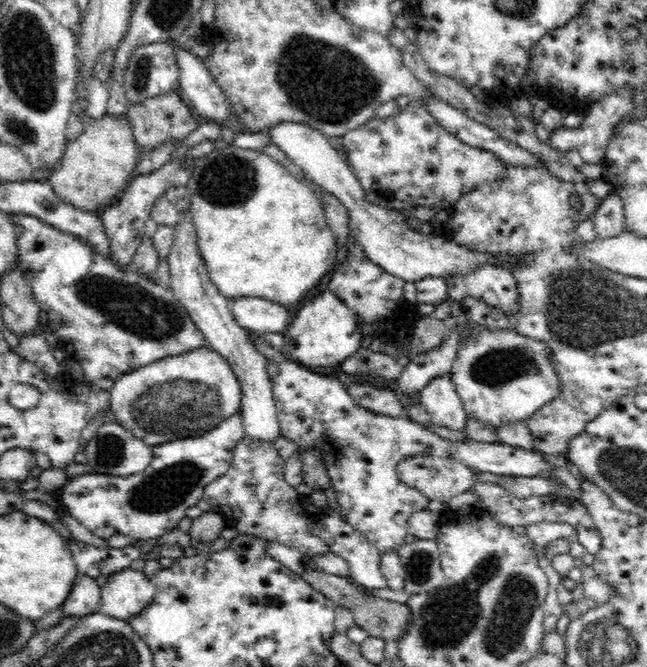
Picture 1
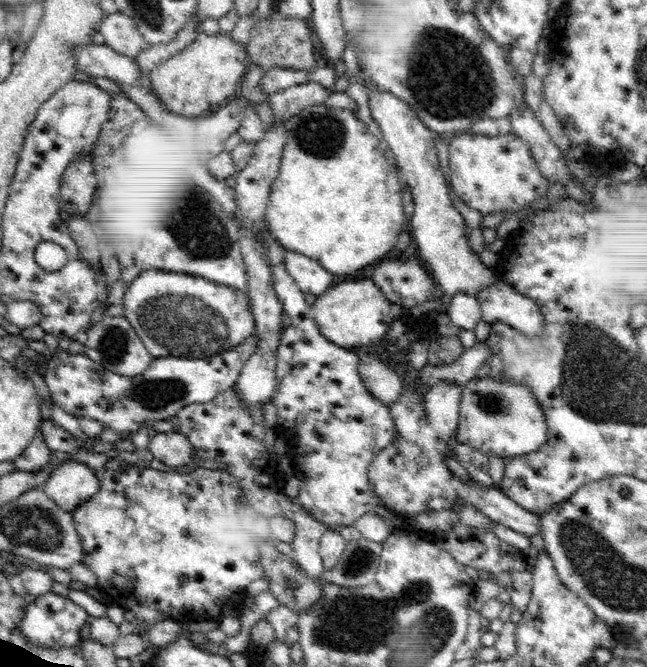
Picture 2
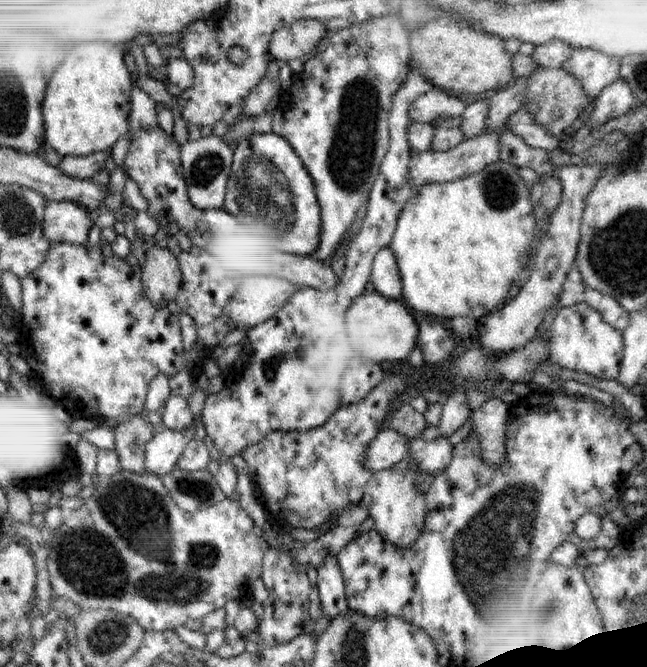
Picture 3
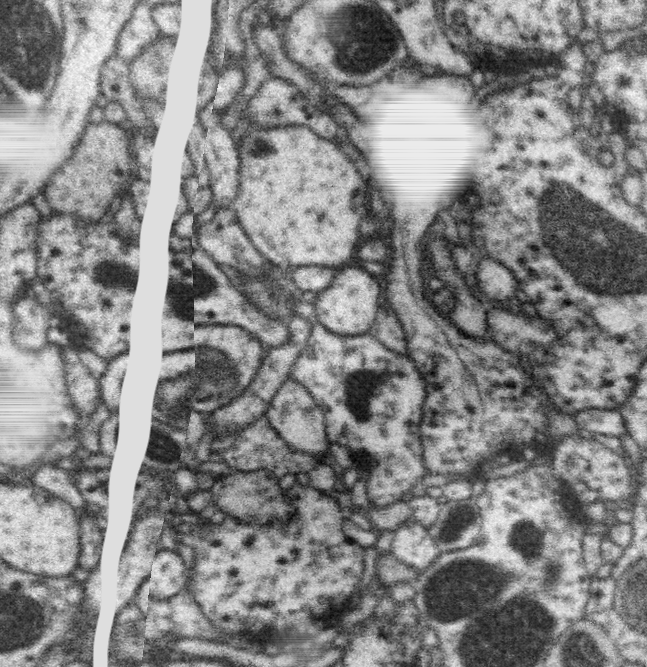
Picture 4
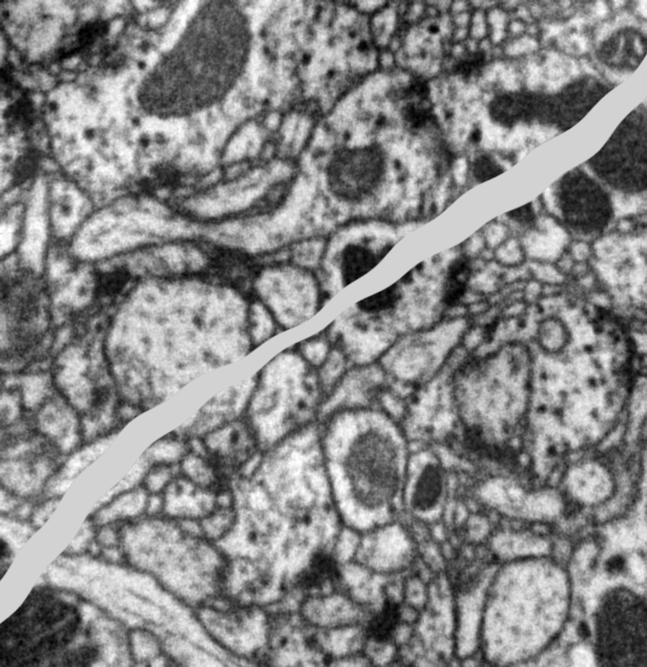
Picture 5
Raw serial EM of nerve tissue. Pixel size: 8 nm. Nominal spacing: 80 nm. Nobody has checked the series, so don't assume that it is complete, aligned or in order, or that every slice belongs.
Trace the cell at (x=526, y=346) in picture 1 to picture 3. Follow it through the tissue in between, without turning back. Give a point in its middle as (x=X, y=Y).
(x=397, y=511)

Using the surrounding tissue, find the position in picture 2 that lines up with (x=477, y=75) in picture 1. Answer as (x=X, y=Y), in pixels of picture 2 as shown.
(x=591, y=127)

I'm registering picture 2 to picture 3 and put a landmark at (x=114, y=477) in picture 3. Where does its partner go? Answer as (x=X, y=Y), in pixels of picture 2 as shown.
(x=298, y=618)

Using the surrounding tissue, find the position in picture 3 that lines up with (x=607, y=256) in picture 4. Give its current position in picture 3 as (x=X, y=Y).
(x=492, y=549)

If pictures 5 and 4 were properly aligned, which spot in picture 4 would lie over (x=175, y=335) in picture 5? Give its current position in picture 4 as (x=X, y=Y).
(x=311, y=197)

